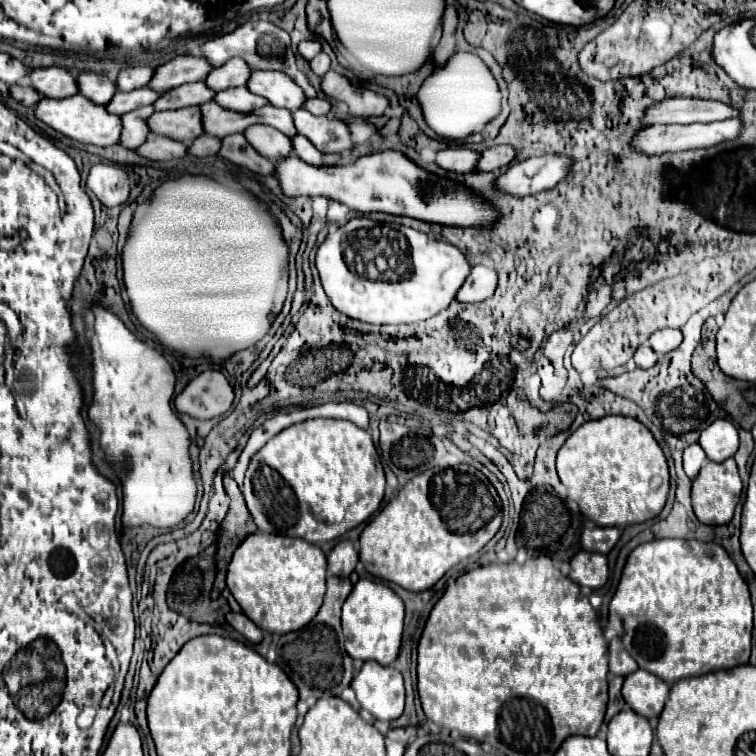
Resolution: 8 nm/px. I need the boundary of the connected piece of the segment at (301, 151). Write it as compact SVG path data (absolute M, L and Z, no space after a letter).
M298 135L296 139L292 139L294 143L294 155L298 155L302 161L306 161L308 165L314 165L314 167L332 167L340 161L340 155L328 155L328 153L322 153L318 151L306 137Z

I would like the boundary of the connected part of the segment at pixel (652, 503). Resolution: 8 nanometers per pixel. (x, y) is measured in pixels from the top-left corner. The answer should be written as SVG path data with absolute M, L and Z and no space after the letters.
M606 415L602 419L586 421L584 425L580 425L560 447L556 457L556 469L560 481L568 487L570 499L574 499L580 505L582 515L592 519L600 527L624 529L634 523L644 523L664 509L668 497L670 475L664 451L654 439L654 435L638 419L632 417Z

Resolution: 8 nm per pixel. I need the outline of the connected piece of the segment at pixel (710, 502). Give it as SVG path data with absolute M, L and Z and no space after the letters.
M730 457L722 463L706 463L692 483L692 507L696 517L706 525L726 525L740 501L742 481L736 461Z

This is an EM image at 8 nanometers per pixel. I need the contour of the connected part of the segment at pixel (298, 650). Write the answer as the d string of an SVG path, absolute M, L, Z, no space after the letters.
M328 575L326 579L326 597L318 611L318 615L302 629L286 633L276 643L276 665L290 677L290 681L300 691L300 699L320 699L320 697L338 697L352 681L354 667L352 657L346 653L346 649L340 643L338 633L342 633L340 627L340 609L346 597L352 591L352 583L348 577L336 577Z

